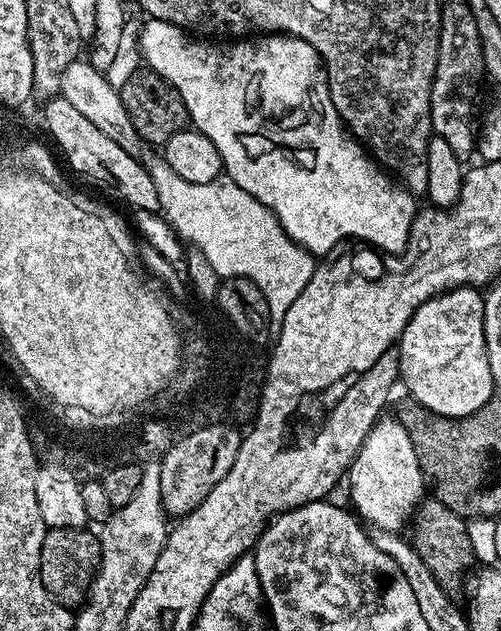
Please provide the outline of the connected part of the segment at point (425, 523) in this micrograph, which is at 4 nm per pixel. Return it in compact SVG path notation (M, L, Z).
M432 498L422 499L411 521L413 549L419 554L419 558L423 558L423 562L427 562L427 570L435 574L435 582L439 582L448 596L454 598L460 597L460 592L462 595L467 573L474 567L473 540L469 537L468 526L470 527L466 517L455 514L455 510L447 510L443 502Z

